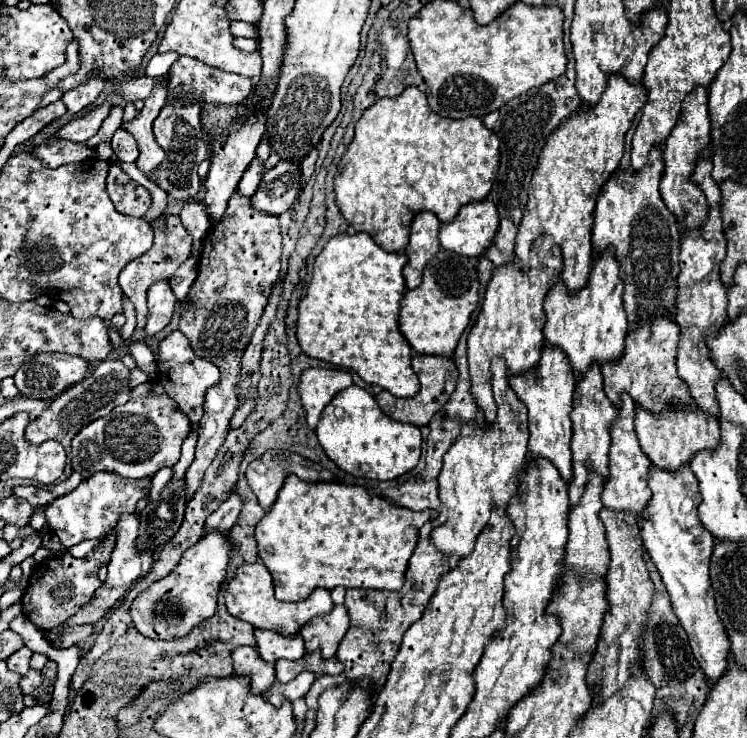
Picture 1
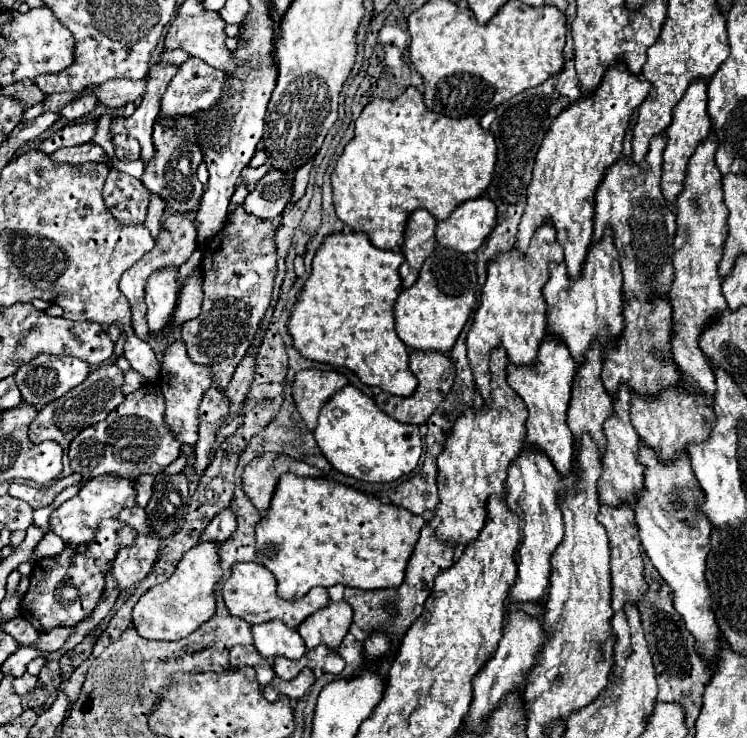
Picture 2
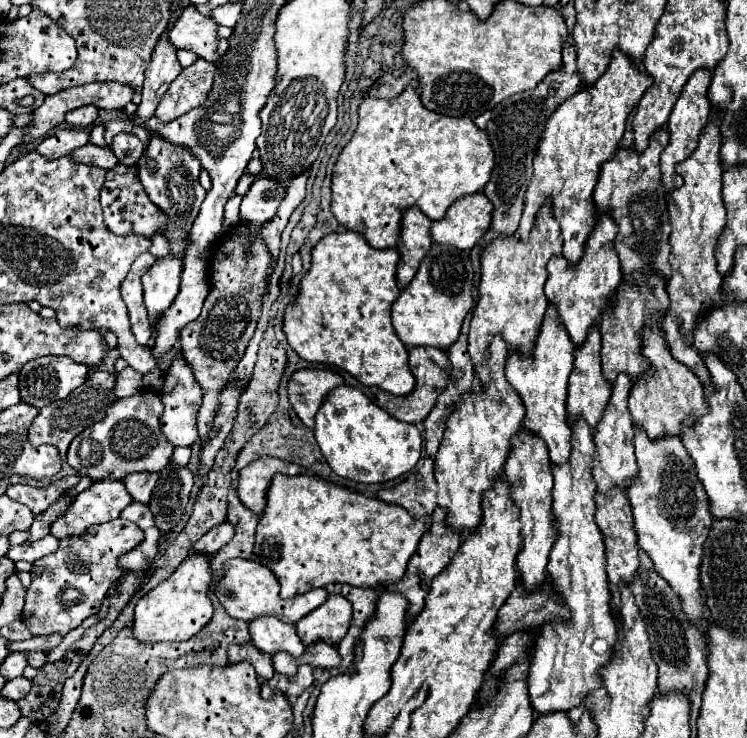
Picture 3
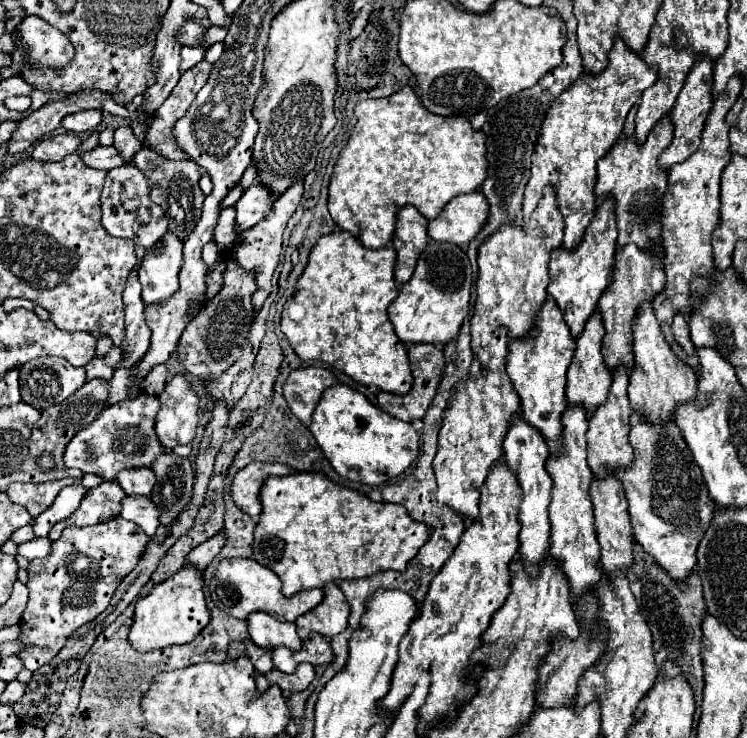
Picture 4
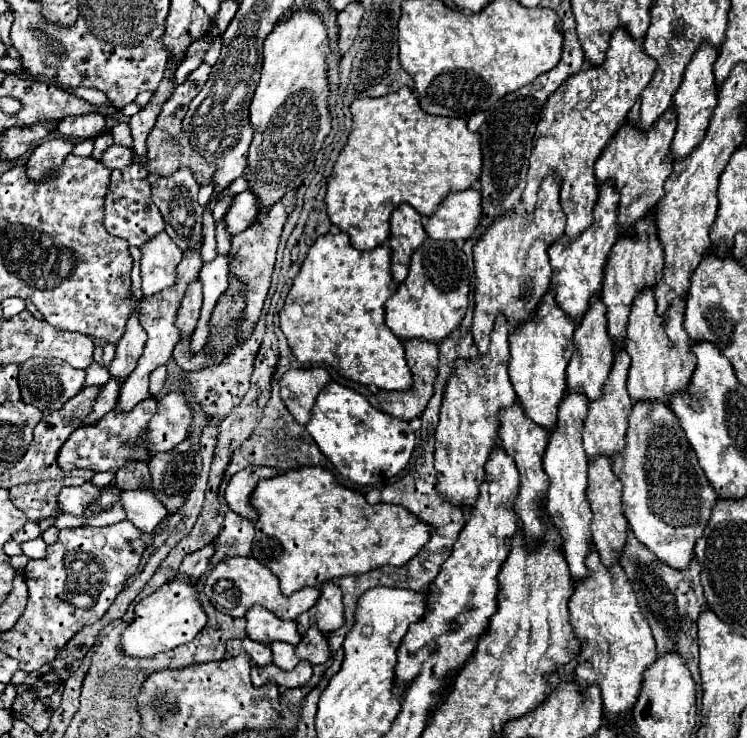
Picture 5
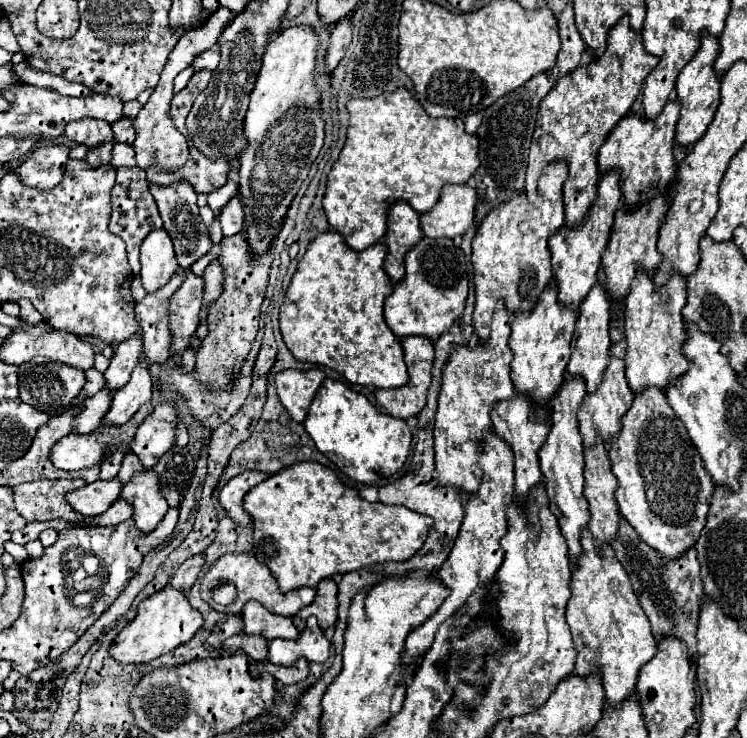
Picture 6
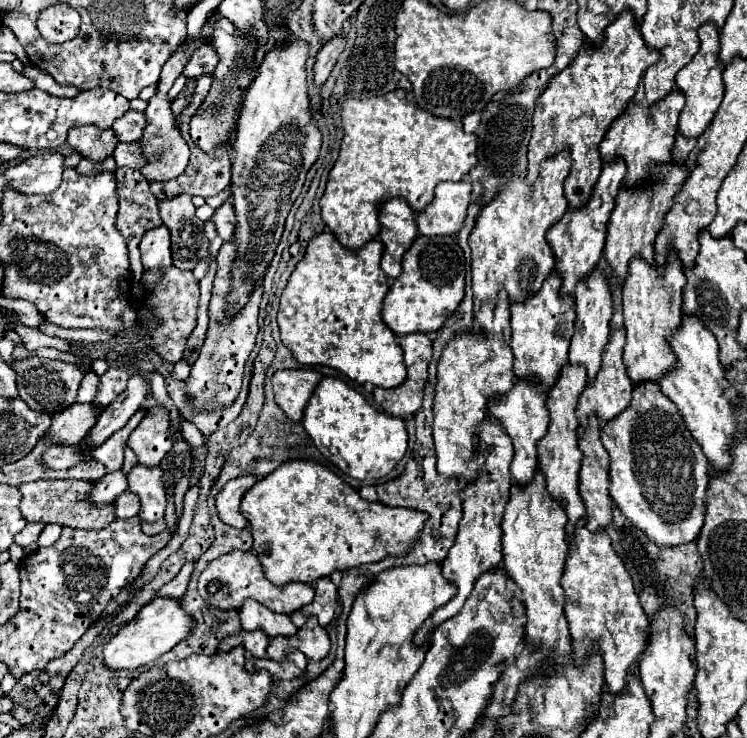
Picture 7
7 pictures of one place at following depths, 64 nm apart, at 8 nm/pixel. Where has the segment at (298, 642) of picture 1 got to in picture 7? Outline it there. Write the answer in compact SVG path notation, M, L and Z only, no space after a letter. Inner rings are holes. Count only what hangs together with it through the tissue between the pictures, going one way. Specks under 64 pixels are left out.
M256 600L244 602L244 606L240 608L240 622L244 630L248 632L260 630L270 638L294 636L298 632L298 628L292 624L288 614L276 614Z

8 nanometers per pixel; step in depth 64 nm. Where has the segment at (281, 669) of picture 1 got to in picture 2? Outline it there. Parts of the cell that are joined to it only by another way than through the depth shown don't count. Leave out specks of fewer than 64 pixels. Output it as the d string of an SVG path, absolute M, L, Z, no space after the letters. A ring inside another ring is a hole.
M276 658L274 660L274 672L280 680L292 680L302 670L304 660L288 660L288 658Z

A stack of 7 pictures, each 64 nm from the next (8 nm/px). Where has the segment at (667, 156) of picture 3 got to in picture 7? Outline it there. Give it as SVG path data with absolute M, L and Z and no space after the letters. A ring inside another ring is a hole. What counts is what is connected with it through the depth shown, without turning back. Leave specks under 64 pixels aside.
M704 24L700 28L698 36L700 36L700 50L696 52L692 62L680 70L680 76L676 76L676 88L686 98L686 104L680 112L680 122L678 122L678 130L684 138L700 136L708 128L708 124L712 122L712 118L722 102L722 94L724 94L724 84L722 84L724 66L718 62L718 54L720 54L718 30L714 28L714 24Z

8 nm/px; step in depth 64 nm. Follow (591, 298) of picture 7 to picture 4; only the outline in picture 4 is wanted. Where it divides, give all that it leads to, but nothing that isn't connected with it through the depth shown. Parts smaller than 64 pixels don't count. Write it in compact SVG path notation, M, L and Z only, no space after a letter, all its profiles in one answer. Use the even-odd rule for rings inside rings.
M596 312L592 320L588 320L584 332L580 334L580 340L576 340L576 352L572 358L572 364L568 368L568 386L566 386L566 398L568 404L582 406L588 414L592 414L598 406L602 406L608 398L610 386L612 386L612 374L602 362L602 336L604 336L604 326L602 326L602 316Z

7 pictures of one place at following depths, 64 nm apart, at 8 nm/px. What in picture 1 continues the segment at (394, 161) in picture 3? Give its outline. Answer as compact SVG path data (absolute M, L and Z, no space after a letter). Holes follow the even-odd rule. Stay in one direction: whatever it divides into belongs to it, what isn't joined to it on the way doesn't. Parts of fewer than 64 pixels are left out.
M410 86L406 88L400 96L396 98L380 98L376 104L372 104L364 114L362 118L356 122L356 134L354 134L354 140L352 144L348 146L346 154L342 156L340 160L340 166L338 166L338 174L336 174L336 180L334 180L334 192L336 192L336 202L338 202L338 208L342 212L342 216L350 222L350 226L356 230L356 232L368 232L386 252L402 252L410 240L410 226L412 226L412 220L416 218L416 214L428 210L428 212L434 212L440 222L452 222L458 214L458 210L468 204L468 202L476 202L476 200L484 200L488 196L488 192L492 190L492 184L496 180L496 168L500 166L500 150L498 150L500 142L498 142L498 136L488 130L484 126L484 122L480 118L464 118L464 120L452 120L452 118L442 118L438 114L434 114L428 104L426 104L426 94L420 92L416 86Z

